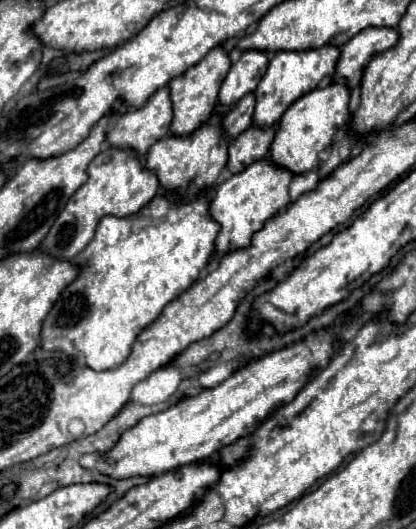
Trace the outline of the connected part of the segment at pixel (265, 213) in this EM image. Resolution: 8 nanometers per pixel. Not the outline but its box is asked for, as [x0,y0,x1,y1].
[209,160,295,256]

